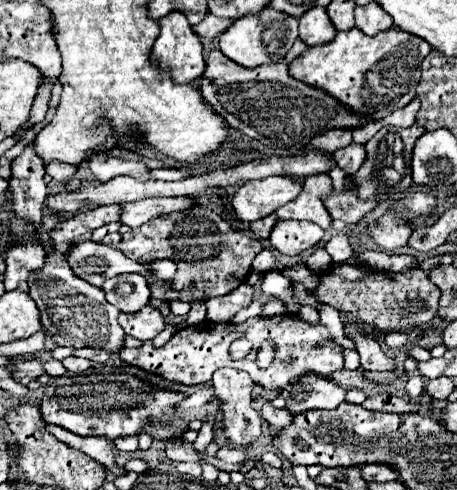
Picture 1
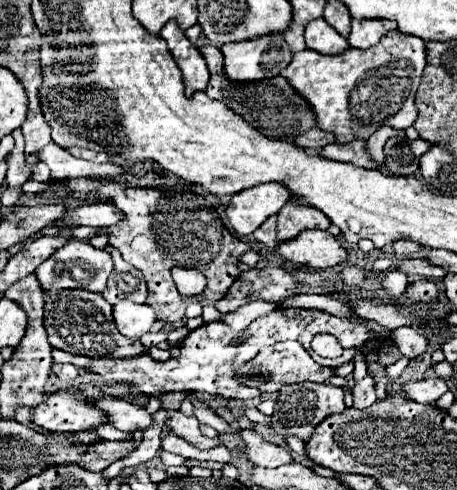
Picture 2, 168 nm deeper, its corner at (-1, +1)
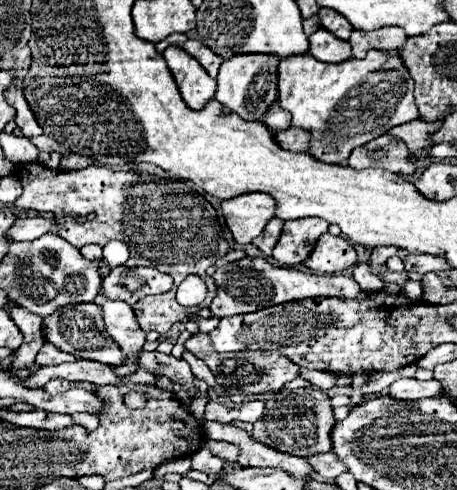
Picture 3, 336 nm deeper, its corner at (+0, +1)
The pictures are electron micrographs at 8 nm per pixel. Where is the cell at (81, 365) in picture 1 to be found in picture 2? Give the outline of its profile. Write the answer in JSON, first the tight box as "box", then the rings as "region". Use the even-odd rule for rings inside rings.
{"box":[53,365,79,383],"region":[[[53,365],[53,373],[55,373],[61,381],[71,383],[71,381],[75,381],[75,379],[77,379],[79,369],[77,369],[77,367],[73,367],[73,365]]]}

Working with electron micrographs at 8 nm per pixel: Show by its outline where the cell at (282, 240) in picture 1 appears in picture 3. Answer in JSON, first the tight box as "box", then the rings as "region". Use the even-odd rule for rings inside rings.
{"box":[304,233,356,273],"region":[[[324,233],[316,241],[316,247],[304,265],[318,273],[342,273],[348,267],[356,265],[356,249],[350,241]]]}

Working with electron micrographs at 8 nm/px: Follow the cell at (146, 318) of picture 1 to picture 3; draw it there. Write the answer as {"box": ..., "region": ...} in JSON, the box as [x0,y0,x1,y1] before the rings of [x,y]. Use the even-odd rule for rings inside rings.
{"box":[94,293,146,377],"region":[[[98,293],[94,303],[98,303],[102,307],[108,335],[112,339],[116,339],[116,343],[122,347],[122,351],[126,355],[126,363],[116,367],[116,375],[124,377],[124,375],[134,373],[138,369],[136,355],[140,353],[140,349],[146,341],[146,333],[136,323],[136,313],[132,311],[132,307],[128,303],[106,299],[102,293]]]}

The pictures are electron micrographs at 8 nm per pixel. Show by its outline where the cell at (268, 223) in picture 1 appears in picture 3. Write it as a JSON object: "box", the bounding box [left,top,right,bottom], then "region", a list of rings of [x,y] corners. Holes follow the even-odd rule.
{"box":[252,217,284,255],"region":[[[273,217],[264,230],[260,237],[256,237],[252,243],[264,253],[264,255],[270,255],[272,253],[272,247],[276,245],[278,237],[280,237],[284,221],[278,219],[278,217]]]}

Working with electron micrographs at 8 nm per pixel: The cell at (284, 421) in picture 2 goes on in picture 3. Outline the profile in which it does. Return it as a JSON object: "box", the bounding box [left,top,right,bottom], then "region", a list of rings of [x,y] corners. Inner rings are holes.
{"box":[252,393,336,457],"region":[[[322,393],[314,399],[304,399],[304,401],[270,399],[270,401],[266,401],[262,417],[254,423],[252,437],[278,451],[298,455],[298,457],[308,457],[314,453],[328,453],[332,449],[330,431],[332,431],[334,423],[336,423],[334,409],[332,409],[330,397],[326,393]]]}

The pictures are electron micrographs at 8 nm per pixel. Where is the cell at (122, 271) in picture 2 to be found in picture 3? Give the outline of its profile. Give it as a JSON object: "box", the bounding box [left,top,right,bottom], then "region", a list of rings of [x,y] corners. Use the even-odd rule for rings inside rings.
{"box":[102,267,172,305],"region":[[[114,267],[102,281],[104,297],[122,299],[134,305],[146,295],[166,293],[172,289],[172,277],[150,267]]]}

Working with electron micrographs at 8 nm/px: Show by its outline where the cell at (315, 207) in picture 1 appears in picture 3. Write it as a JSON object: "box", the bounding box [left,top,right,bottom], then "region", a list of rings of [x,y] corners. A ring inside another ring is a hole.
{"box":[272,219,328,265],"region":[[[324,219],[284,221],[284,229],[272,251],[272,257],[280,265],[298,265],[310,255],[318,237],[326,231],[328,223],[324,223]]]}

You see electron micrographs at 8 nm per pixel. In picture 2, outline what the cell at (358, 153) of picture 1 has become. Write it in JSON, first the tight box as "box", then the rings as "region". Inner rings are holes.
{"box":[367,127,405,169],"region":[[[381,127],[367,139],[367,151],[373,155],[373,159],[379,163],[379,169],[383,167],[383,145],[391,137],[405,137],[405,131],[391,129],[391,127]]]}

